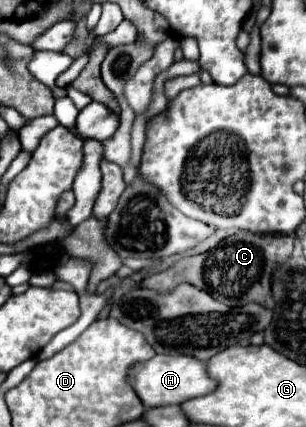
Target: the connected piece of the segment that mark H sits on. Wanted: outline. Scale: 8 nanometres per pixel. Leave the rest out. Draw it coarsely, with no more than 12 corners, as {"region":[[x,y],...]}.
{"region":[[156,355],[128,373],[144,407],[180,405],[216,383],[194,357]]}

